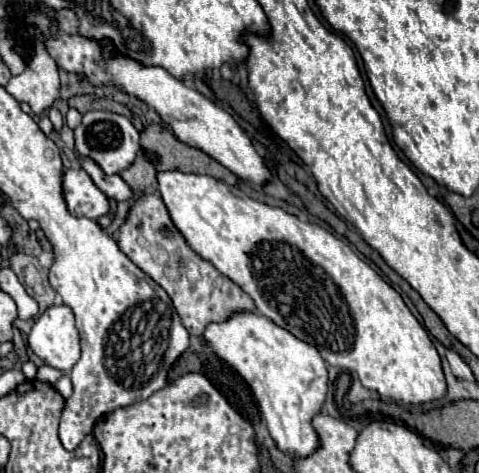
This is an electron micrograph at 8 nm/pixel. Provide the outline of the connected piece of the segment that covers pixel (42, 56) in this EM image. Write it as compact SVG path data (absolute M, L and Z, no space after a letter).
M42 45L34 47L34 57L28 61L26 71L12 77L6 85L6 91L18 103L28 103L32 107L32 113L40 113L52 107L54 99L58 97L58 89L58 67L54 59L46 55L46 49Z

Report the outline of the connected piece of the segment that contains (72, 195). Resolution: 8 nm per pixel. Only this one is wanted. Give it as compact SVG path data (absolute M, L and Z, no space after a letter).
M84 169L64 171L62 177L62 195L66 199L66 207L74 217L98 219L108 213L106 195L92 183Z

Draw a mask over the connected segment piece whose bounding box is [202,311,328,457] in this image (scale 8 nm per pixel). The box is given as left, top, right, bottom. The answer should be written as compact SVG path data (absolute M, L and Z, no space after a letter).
M232 311L224 321L208 323L202 337L212 353L222 355L222 359L250 383L250 389L258 395L262 417L278 447L294 457L314 453L318 437L310 421L320 411L328 389L328 371L318 349L254 311Z

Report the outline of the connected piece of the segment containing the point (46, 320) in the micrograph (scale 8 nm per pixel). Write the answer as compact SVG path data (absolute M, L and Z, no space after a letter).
M48 307L36 319L28 335L28 345L44 363L68 373L80 359L80 335L70 307Z

